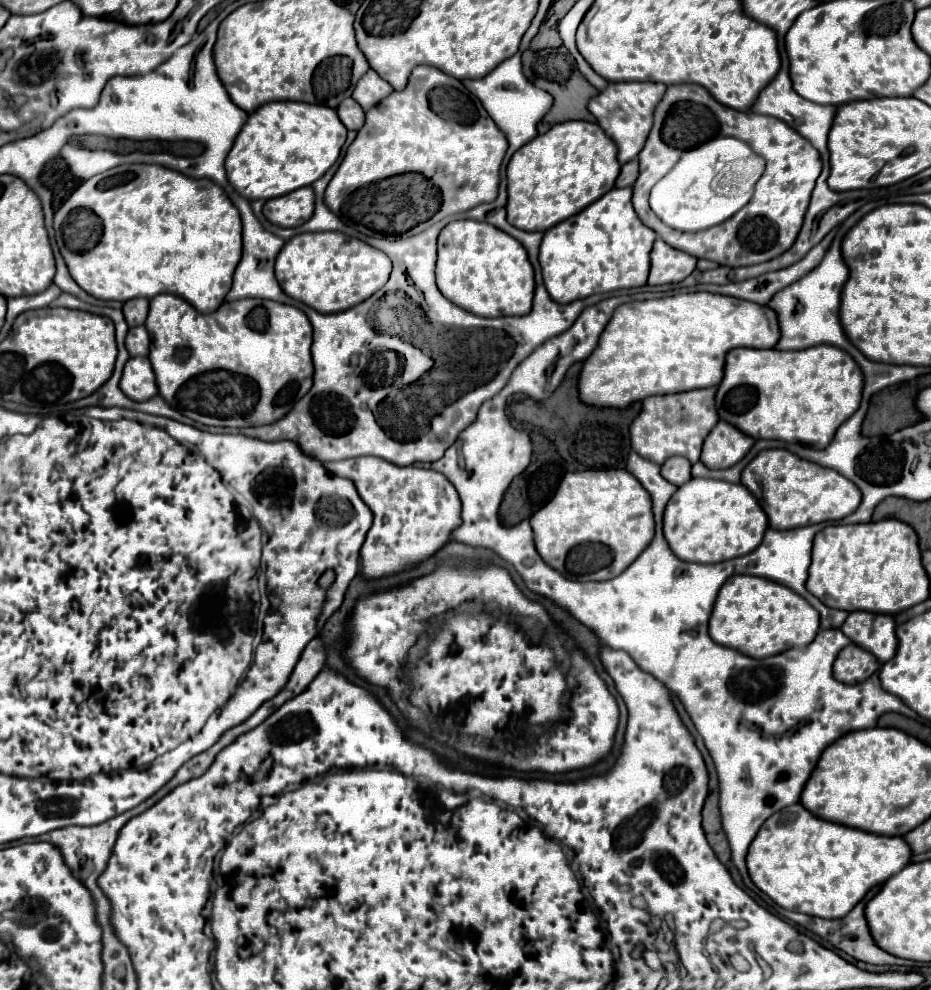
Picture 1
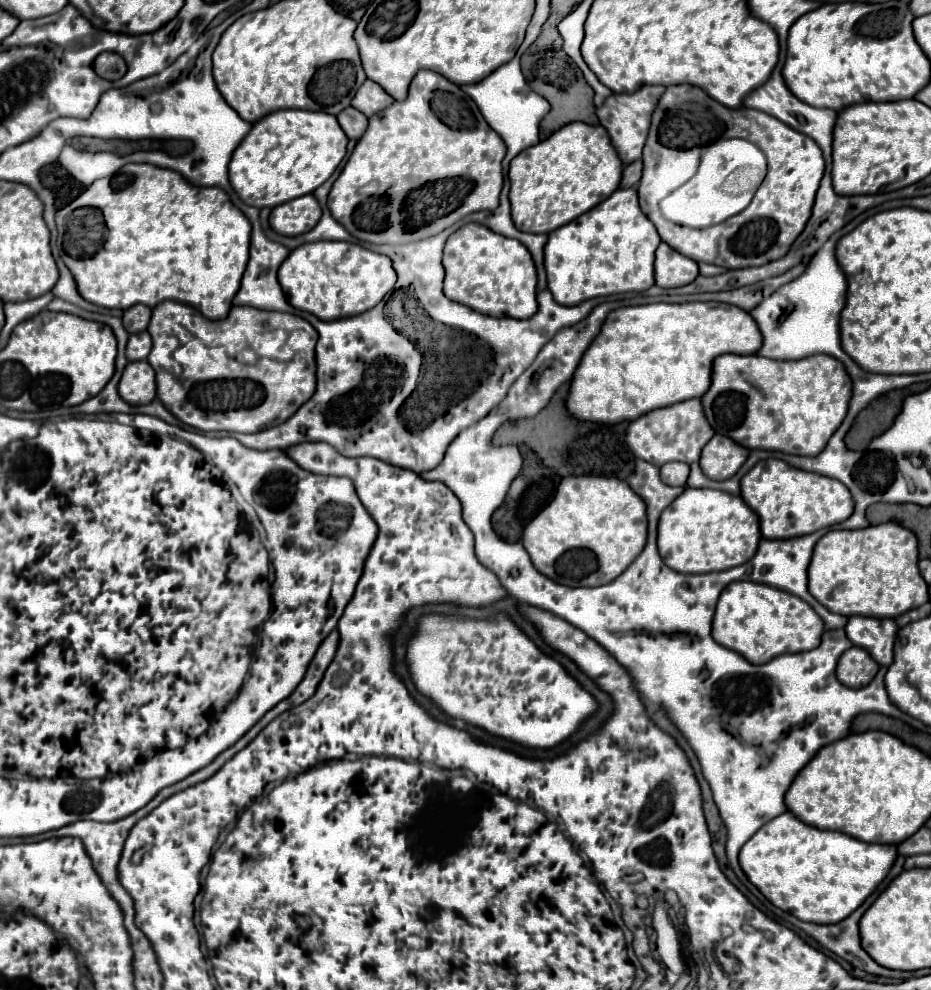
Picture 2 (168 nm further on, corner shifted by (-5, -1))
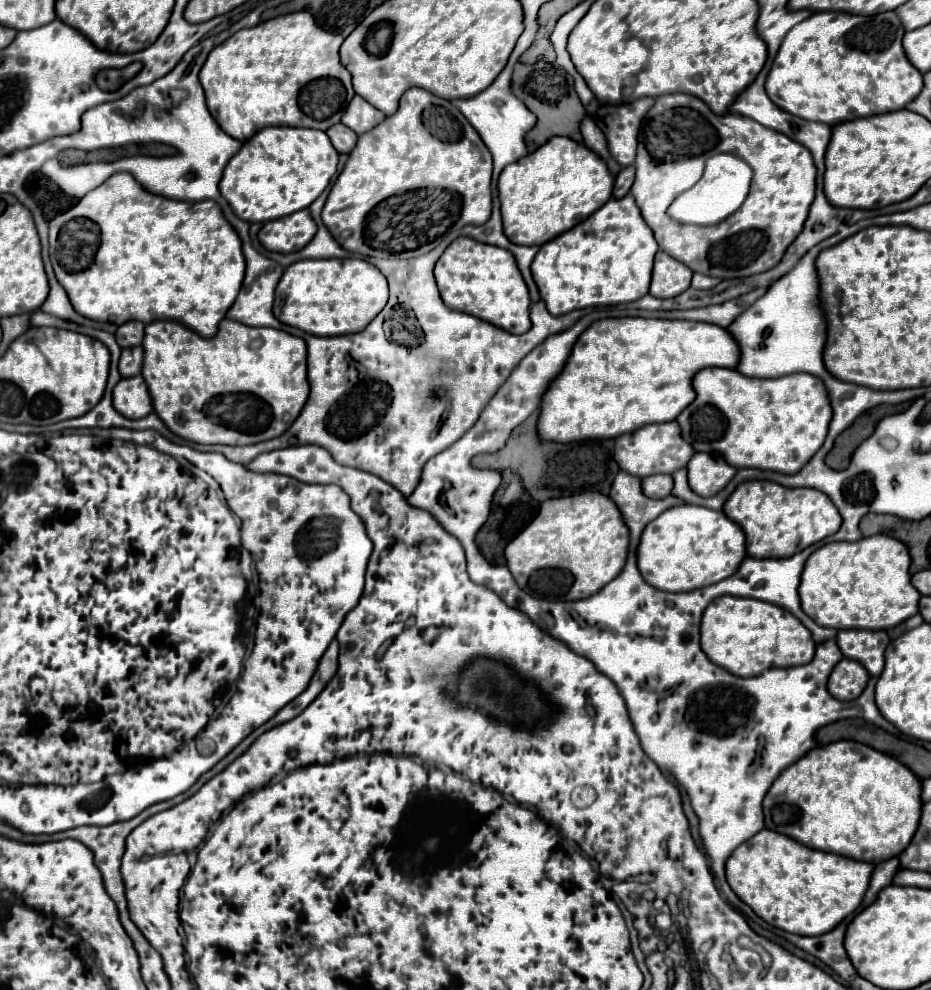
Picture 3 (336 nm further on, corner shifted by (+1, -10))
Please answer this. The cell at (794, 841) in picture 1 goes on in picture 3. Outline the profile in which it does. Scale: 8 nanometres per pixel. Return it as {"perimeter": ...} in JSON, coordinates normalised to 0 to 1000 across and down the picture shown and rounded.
{"perimeter":[[[816,838],[795,853],[780,871],[782,893],[825,933],[859,945],[881,945],[898,937],[926,911],[939,873],[870,857],[831,838]]]}

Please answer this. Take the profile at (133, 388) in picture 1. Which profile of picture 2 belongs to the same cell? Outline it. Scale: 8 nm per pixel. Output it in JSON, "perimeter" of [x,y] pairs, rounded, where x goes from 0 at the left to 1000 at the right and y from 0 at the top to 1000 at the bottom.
{"perimeter":[[[144,365],[135,369],[127,397],[140,409],[157,409],[168,401],[165,373],[159,369],[159,365]]]}

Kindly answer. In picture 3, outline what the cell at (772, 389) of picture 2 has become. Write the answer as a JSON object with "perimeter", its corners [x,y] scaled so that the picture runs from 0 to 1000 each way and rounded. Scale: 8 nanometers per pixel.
{"perimeter":[[[756,372],[745,380],[748,404],[726,422],[733,440],[748,457],[776,459],[784,471],[834,475],[840,479],[855,479],[885,448],[894,424],[892,400],[879,380],[857,376],[838,382],[803,382],[784,372]]]}

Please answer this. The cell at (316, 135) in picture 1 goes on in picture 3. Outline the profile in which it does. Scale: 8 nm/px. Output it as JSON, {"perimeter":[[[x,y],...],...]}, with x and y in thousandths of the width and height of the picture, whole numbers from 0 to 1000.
{"perimeter":[[[286,127],[277,131],[271,139],[266,139],[258,154],[249,158],[249,162],[241,170],[241,178],[236,182],[236,194],[247,204],[251,216],[264,224],[290,224],[324,210],[331,210],[354,186],[354,180],[361,176],[363,154],[357,147],[354,139],[346,131],[333,129],[314,129],[314,127]]]}

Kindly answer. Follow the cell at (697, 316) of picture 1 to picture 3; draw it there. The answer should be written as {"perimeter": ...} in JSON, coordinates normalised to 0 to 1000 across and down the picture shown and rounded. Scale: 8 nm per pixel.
{"perimeter":[[[649,321],[638,325],[617,347],[608,366],[608,374],[591,388],[580,410],[578,438],[584,444],[612,448],[623,444],[664,442],[692,428],[726,424],[728,418],[745,406],[748,396],[743,382],[750,374],[773,370],[791,372],[797,356],[793,345],[780,331],[743,323],[711,323],[711,321]]]}

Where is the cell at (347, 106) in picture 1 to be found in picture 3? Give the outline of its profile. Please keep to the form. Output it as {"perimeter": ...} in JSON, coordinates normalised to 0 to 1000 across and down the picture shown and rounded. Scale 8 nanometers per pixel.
{"perimeter":[[[367,123],[354,127],[354,129],[350,131],[350,135],[354,137],[359,149],[361,149],[363,154],[372,154],[372,156],[376,156],[376,154],[380,152],[382,141],[385,141],[385,137],[380,135],[380,131],[376,131],[374,127],[369,127]]]}

